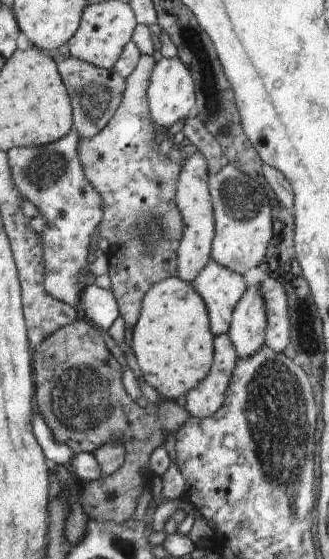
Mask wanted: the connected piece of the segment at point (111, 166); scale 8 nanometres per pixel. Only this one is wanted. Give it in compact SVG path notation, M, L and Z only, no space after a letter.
M141 54L137 66L126 79L125 91L121 105L117 108L113 118L103 130L93 138L81 137L80 154L84 162L85 176L97 188L97 192L104 197L104 218L98 229L101 238L107 239L110 244L109 278L111 278L110 292L118 305L119 315L125 322L125 329L134 330L139 322L142 301L147 290L153 284L169 277L177 277L177 264L175 252L181 242L183 222L176 204L177 180L183 168L183 161L172 162L168 156L163 156L157 150L153 124L149 118L148 88L152 82L152 74L157 62L153 56Z

